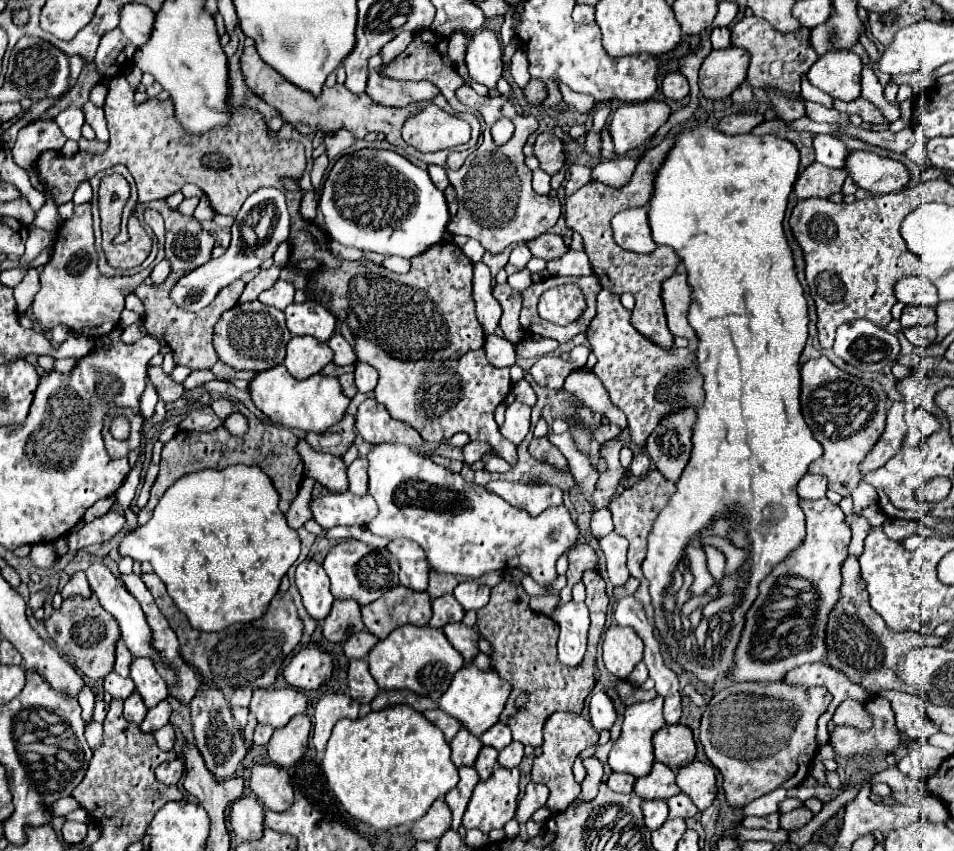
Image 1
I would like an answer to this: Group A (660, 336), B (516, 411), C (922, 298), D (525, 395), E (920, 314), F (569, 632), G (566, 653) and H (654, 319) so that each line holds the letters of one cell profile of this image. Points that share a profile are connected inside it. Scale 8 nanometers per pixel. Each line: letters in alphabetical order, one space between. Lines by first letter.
A H
B
C
D
E
F G

